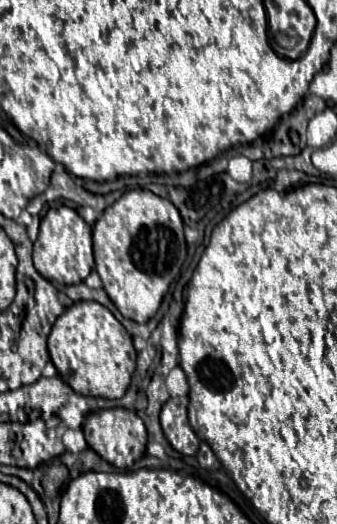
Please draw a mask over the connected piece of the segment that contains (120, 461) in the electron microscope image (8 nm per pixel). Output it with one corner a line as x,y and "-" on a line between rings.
113,407
113,409
101,409
91,413
83,423
83,435
87,445
107,463
111,463
117,469
127,469
131,467
137,459
143,457
145,445
147,445
147,431
143,421
137,417
135,411
123,409
123,407

